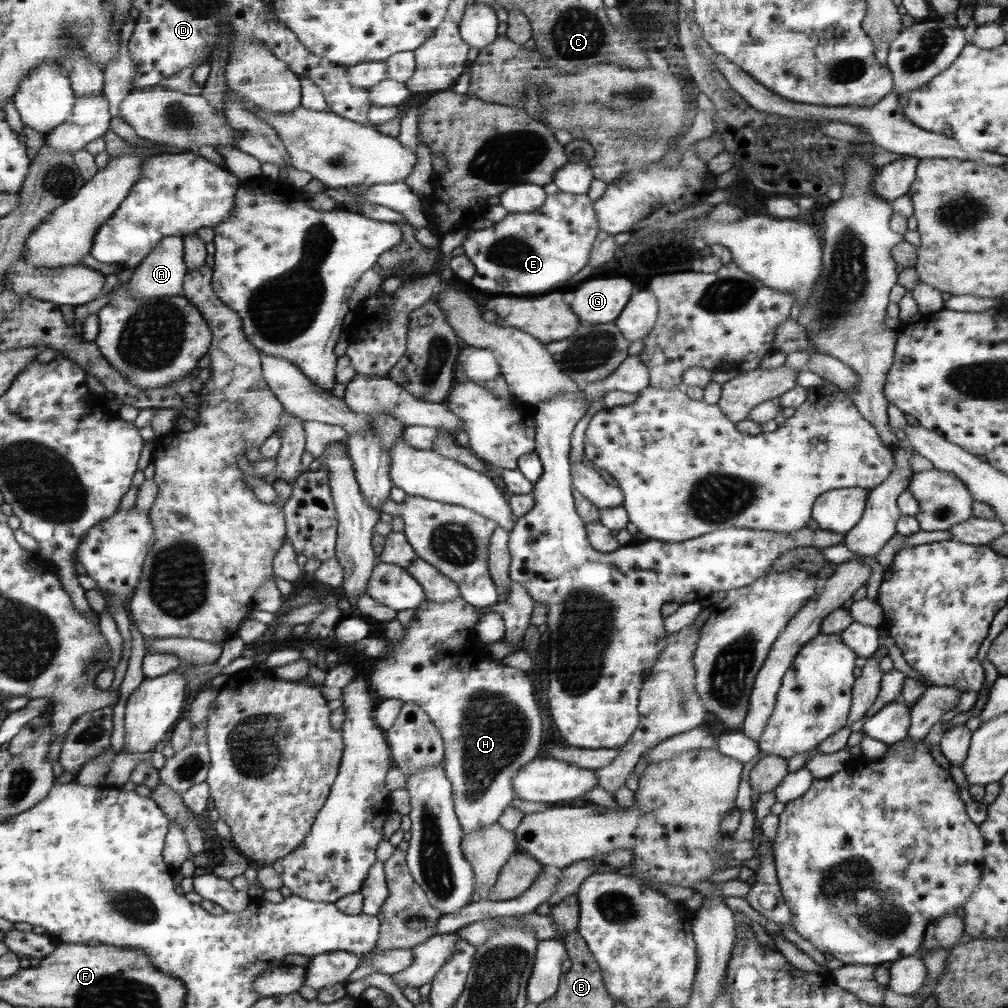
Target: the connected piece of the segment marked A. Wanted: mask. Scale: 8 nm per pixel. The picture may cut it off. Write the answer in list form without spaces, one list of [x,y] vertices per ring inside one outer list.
[[[163,237],[154,250],[137,263],[127,283],[131,297],[181,295],[182,281],[187,270],[182,238]]]

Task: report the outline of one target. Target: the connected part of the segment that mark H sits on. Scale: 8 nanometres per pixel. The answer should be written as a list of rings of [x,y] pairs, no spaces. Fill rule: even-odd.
[[[461,596],[451,602],[431,602],[424,600],[417,606],[413,619],[405,626],[405,636],[399,642],[385,640],[389,653],[377,658],[371,665],[370,685],[374,695],[401,702],[417,703],[430,717],[441,732],[445,743],[442,769],[451,784],[451,799],[461,833],[467,835],[493,825],[507,805],[515,798],[513,778],[521,766],[529,764],[541,752],[540,706],[533,696],[533,684],[524,671],[504,666],[499,660],[481,658],[475,660],[455,660],[465,656],[463,650],[467,642],[477,639],[474,630],[478,616],[483,612],[467,604]]]

